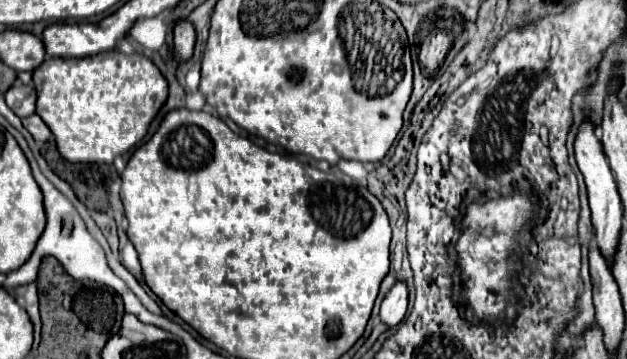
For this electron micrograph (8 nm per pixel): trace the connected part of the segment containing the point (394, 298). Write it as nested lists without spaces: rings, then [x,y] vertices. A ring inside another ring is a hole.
[[[398,280],[382,300],[382,306],[380,306],[382,322],[386,322],[388,326],[398,324],[406,314],[406,306],[408,306],[408,286],[406,282]]]

